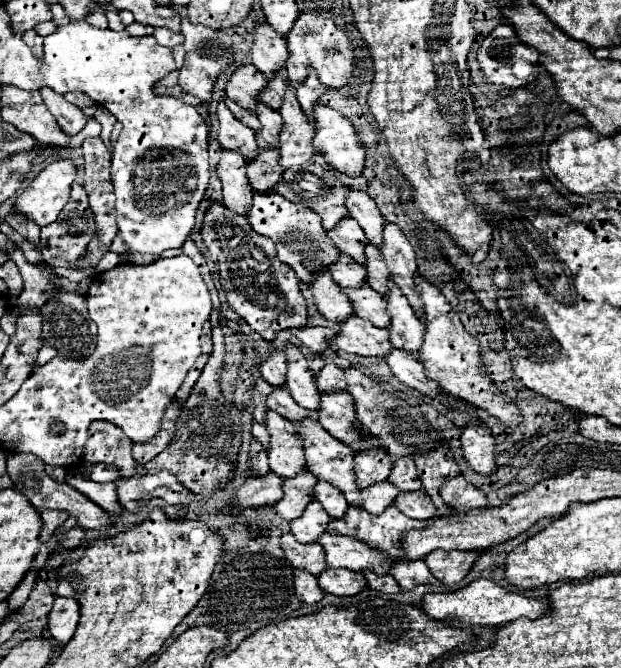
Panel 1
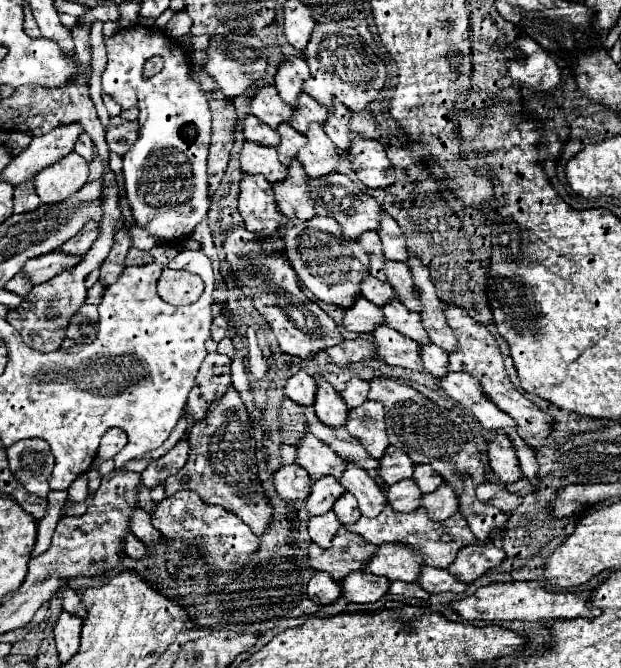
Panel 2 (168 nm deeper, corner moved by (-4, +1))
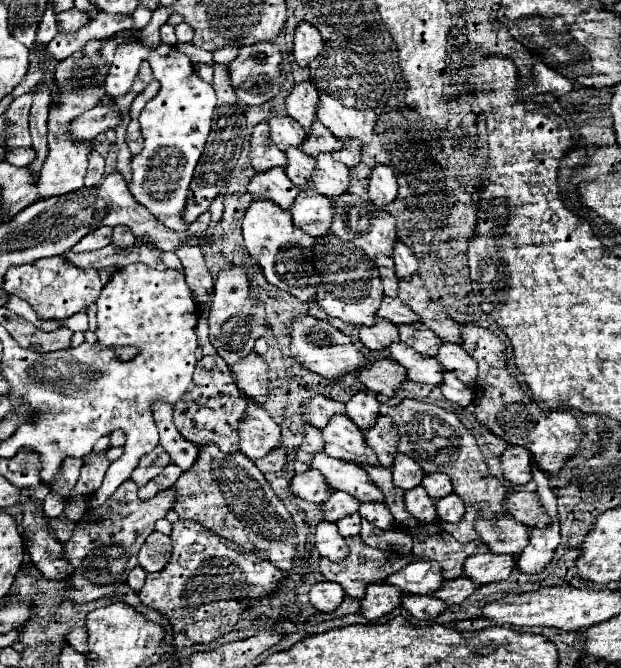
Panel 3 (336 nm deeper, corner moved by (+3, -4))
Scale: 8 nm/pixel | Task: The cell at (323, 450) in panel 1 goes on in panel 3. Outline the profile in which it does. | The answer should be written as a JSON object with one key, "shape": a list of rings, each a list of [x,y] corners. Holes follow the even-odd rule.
{"shape":[[[361,503],[359,515],[361,515],[363,519],[367,519],[371,525],[375,525],[375,527],[379,527],[379,529],[383,529],[383,531],[395,529],[395,519],[393,519],[393,515],[389,513],[387,505]]]}

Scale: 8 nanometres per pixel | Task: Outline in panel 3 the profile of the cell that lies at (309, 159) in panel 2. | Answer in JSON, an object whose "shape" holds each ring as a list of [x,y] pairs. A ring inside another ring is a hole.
{"shape":[[[319,155],[313,183],[319,189],[319,193],[323,193],[327,197],[343,195],[351,187],[349,169],[343,163],[333,161],[331,155]]]}

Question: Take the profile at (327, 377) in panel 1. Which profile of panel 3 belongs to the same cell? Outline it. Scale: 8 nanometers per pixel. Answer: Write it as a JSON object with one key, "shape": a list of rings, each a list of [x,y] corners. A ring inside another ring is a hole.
{"shape":[[[359,391],[355,393],[349,401],[347,401],[347,417],[359,427],[359,429],[371,429],[371,425],[375,425],[377,417],[379,417],[379,401],[375,399],[375,395],[367,393],[367,391]]]}

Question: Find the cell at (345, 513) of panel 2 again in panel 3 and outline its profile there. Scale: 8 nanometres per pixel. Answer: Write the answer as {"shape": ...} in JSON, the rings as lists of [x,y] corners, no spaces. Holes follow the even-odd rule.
{"shape":[[[355,513],[355,515],[347,515],[347,517],[339,519],[337,527],[339,527],[339,533],[341,533],[343,537],[359,535],[359,529],[361,529],[361,517],[359,517],[359,513]]]}

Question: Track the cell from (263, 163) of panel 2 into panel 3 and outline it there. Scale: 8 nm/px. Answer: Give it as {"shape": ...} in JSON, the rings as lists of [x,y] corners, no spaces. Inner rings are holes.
{"shape":[[[271,169],[267,173],[257,173],[249,183],[249,193],[253,197],[263,197],[289,211],[301,189],[285,175],[283,169]]]}

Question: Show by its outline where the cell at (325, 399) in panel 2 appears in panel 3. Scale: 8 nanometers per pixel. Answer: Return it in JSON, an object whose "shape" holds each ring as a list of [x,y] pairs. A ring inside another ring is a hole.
{"shape":[[[337,415],[321,431],[325,437],[325,453],[355,465],[379,465],[377,455],[365,443],[361,429],[345,415]]]}

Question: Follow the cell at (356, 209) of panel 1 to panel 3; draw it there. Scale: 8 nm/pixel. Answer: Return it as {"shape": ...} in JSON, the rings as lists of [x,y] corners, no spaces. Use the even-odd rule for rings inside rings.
{"shape":[[[401,241],[395,243],[395,253],[393,253],[393,261],[395,261],[395,269],[397,269],[397,275],[405,281],[411,281],[411,277],[419,271],[417,269],[417,259],[415,255],[411,253],[411,249],[407,245],[403,245]]]}

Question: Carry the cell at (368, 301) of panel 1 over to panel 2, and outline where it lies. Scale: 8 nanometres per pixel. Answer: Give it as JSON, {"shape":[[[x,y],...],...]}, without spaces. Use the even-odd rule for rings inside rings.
{"shape":[[[390,300],[382,306],[382,312],[384,312],[384,324],[388,328],[394,328],[398,330],[400,334],[416,340],[418,344],[426,344],[426,340],[430,340],[426,336],[426,330],[422,328],[422,322],[420,322],[420,316],[418,312],[410,312],[404,308],[404,304],[400,304],[398,300]]]}

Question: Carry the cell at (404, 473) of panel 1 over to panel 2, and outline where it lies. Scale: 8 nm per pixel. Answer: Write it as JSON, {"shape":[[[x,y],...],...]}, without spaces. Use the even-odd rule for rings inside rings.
{"shape":[[[416,464],[414,466],[412,480],[418,484],[418,488],[422,492],[434,492],[444,482],[444,478],[438,472],[434,472],[430,466],[426,466],[426,464]]]}

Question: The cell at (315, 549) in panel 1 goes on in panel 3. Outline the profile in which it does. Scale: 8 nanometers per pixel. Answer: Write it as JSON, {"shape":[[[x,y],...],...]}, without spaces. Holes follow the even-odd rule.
{"shape":[[[359,535],[355,537],[347,537],[347,545],[351,549],[349,557],[341,563],[333,563],[333,561],[327,561],[327,559],[321,559],[321,573],[325,577],[325,581],[335,581],[339,583],[345,593],[349,597],[355,597],[355,599],[363,599],[365,597],[365,589],[367,585],[373,585],[373,583],[383,583],[389,575],[397,573],[399,569],[403,569],[405,565],[409,565],[415,555],[413,553],[399,553],[395,549],[377,549],[377,547],[369,547],[363,543],[363,539]]]}

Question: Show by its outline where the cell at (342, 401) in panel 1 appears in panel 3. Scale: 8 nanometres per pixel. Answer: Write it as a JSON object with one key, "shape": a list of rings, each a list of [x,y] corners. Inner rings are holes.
{"shape":[[[381,415],[371,429],[363,431],[363,435],[367,439],[367,445],[377,453],[381,465],[391,467],[397,455],[397,445],[399,445],[399,433],[391,423],[391,419]]]}

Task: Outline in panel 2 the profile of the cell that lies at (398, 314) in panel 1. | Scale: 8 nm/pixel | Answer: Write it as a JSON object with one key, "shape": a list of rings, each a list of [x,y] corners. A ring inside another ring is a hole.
{"shape":[[[432,342],[420,344],[420,356],[422,356],[424,370],[430,372],[432,376],[440,378],[440,376],[444,376],[448,372],[448,368],[446,368],[446,352],[440,346],[436,346]]]}

